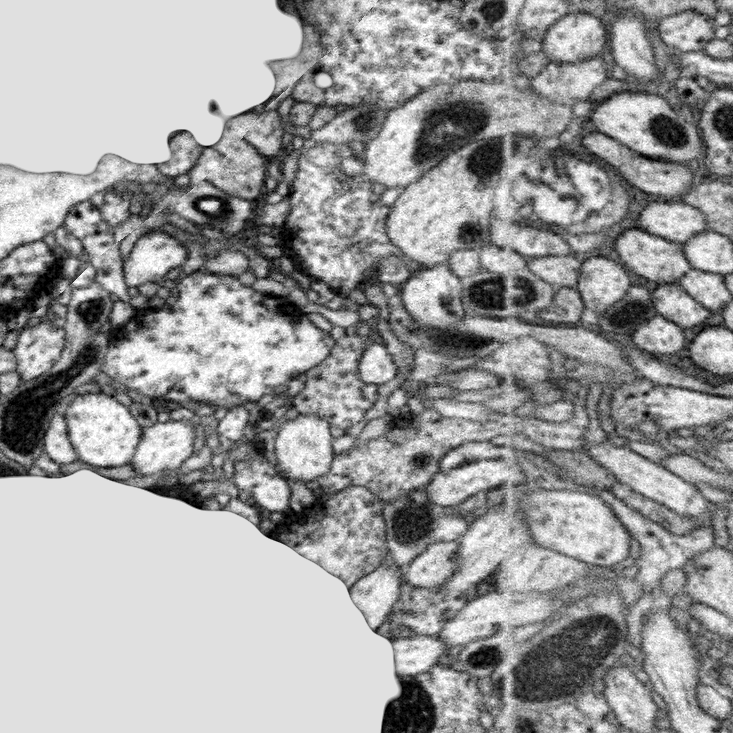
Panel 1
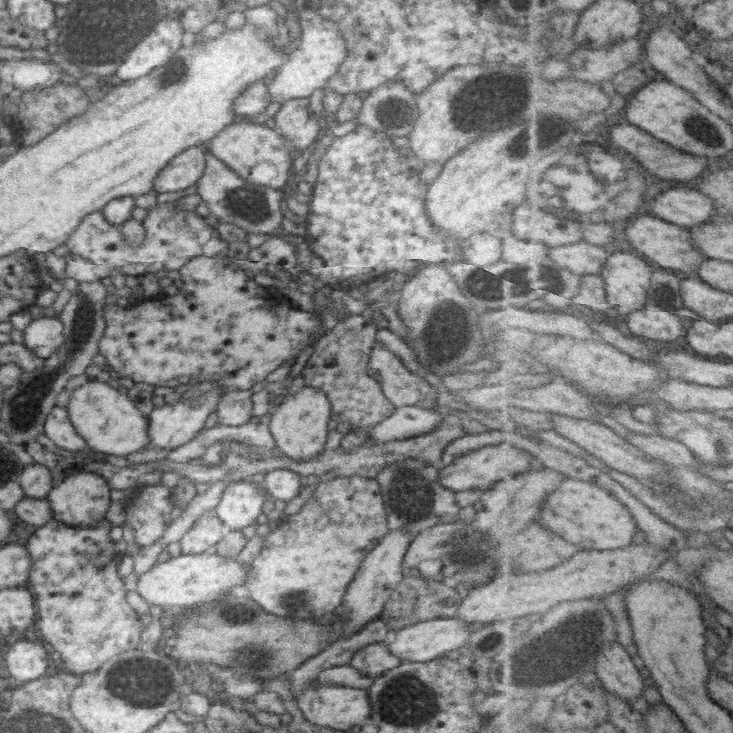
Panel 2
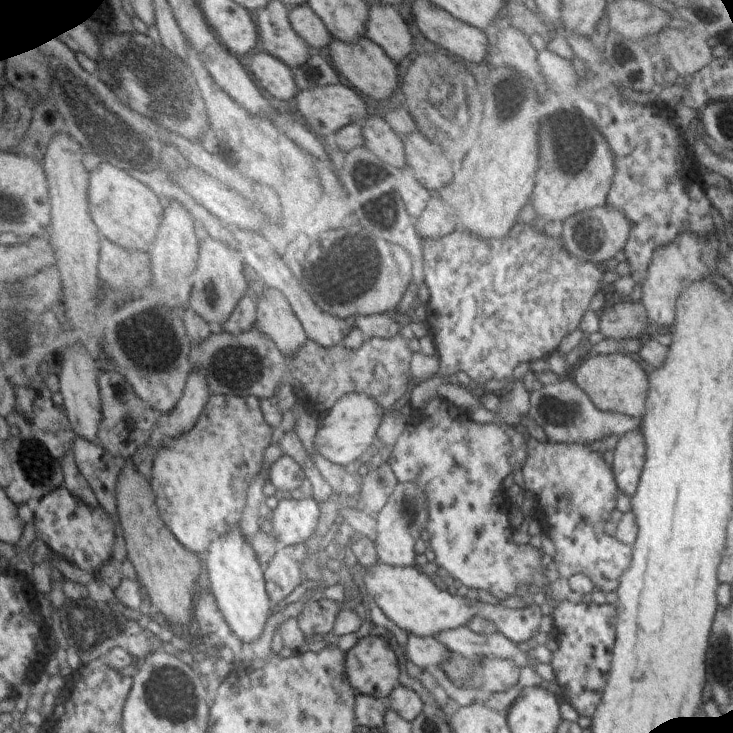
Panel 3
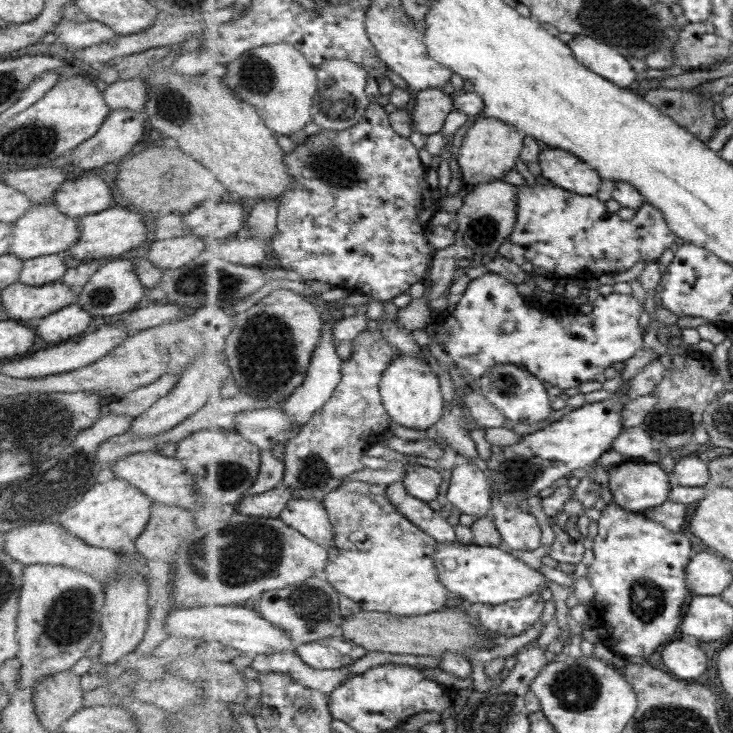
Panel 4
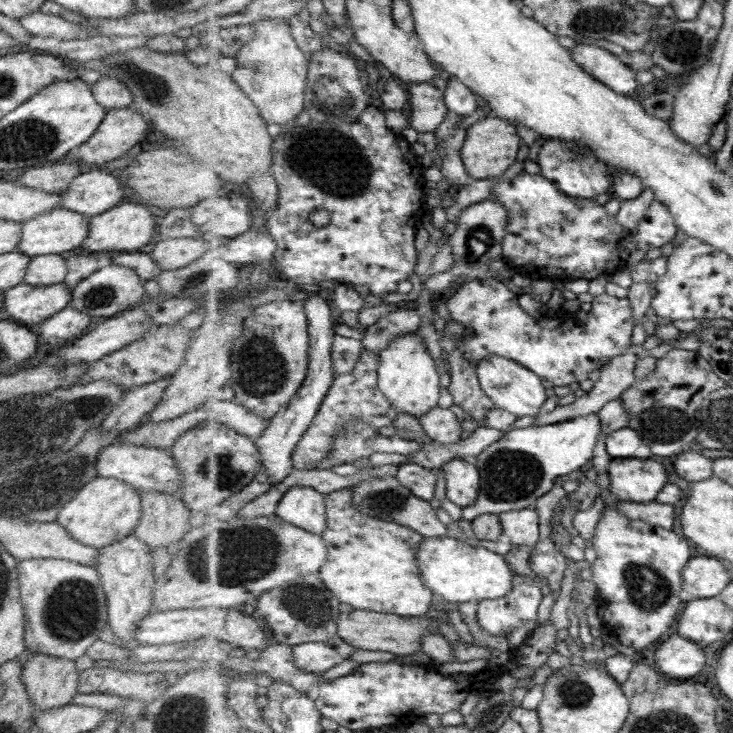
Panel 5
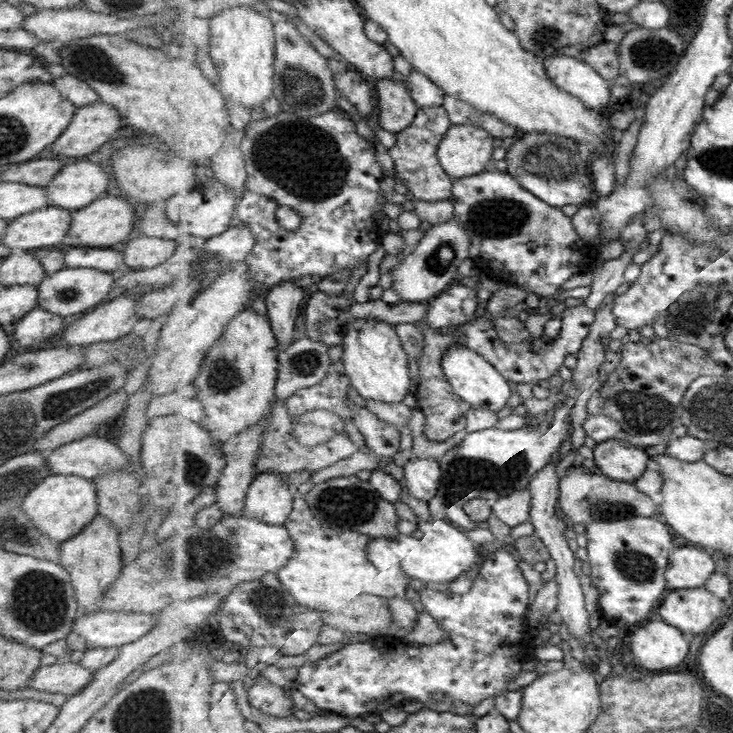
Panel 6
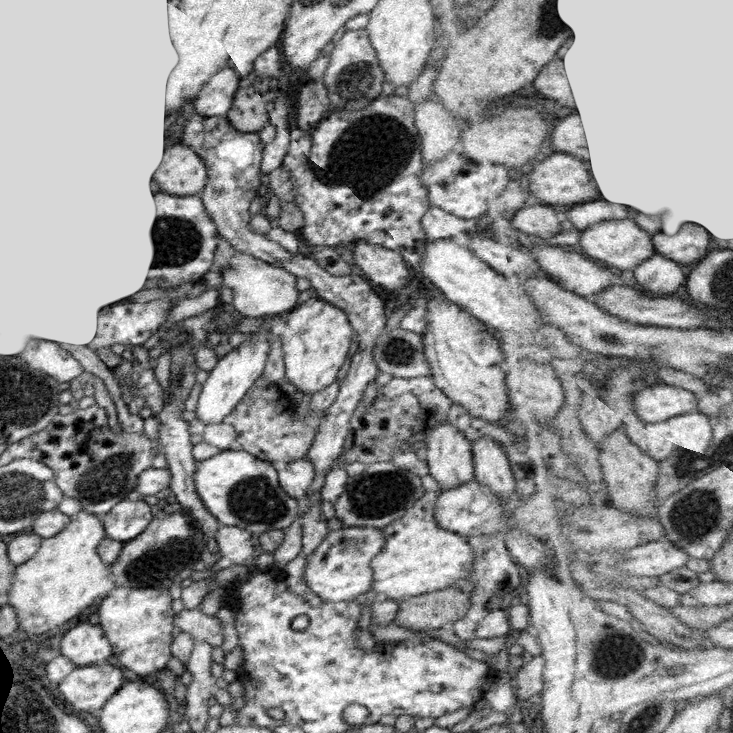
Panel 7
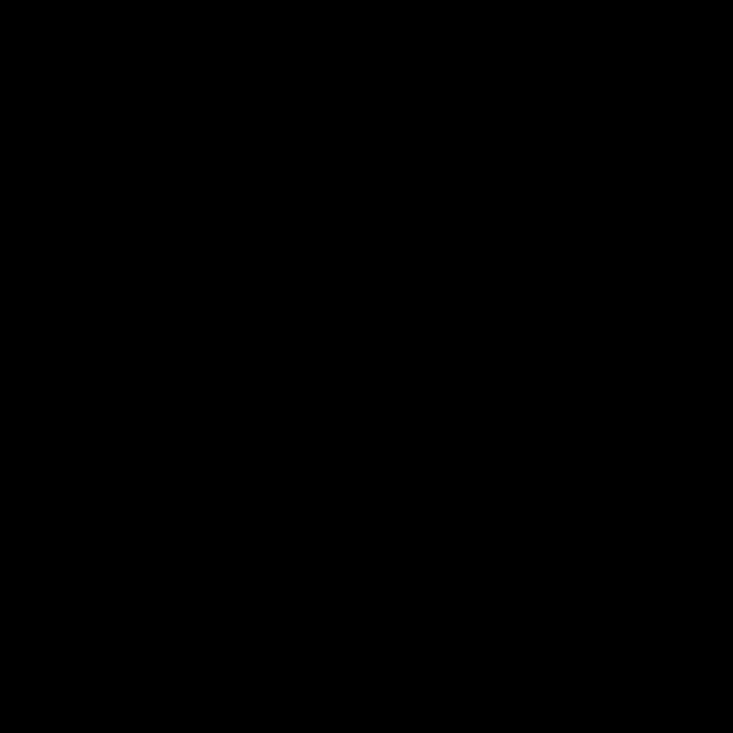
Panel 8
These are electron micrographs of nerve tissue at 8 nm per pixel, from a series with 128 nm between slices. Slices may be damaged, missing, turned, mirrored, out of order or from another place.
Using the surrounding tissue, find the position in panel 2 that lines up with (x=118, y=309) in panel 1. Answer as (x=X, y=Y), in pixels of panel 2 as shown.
(x=116, y=297)

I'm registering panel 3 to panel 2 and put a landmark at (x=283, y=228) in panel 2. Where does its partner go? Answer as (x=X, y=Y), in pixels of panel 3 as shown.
(x=535, y=392)

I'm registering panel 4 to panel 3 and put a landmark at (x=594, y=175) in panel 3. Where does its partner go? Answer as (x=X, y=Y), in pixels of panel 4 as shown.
(x=293, y=78)

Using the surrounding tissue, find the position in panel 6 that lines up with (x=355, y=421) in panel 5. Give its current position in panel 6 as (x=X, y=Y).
(x=324, y=423)

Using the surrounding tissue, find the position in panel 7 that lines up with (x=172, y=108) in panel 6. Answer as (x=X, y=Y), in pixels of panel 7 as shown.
(x=479, y=85)

